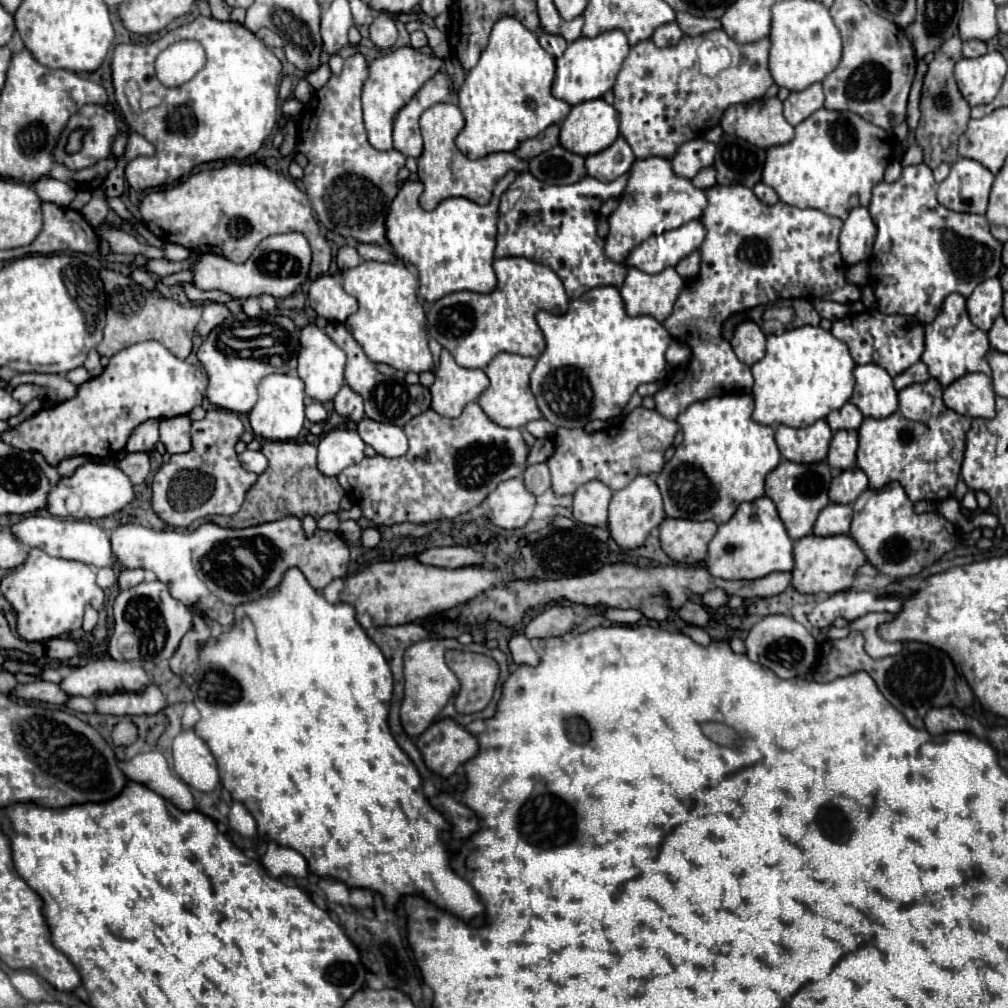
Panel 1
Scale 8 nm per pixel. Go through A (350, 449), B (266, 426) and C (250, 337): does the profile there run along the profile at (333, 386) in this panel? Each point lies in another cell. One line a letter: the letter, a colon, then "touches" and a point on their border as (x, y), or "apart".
A: apart
B: touches (303, 383)
C: touches (298, 352)

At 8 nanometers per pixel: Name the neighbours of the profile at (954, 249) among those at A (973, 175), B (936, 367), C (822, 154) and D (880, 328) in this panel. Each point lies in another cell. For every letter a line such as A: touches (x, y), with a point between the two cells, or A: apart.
A: touches (953, 210)
B: touches (943, 302)
C: touches (871, 192)
D: touches (901, 314)

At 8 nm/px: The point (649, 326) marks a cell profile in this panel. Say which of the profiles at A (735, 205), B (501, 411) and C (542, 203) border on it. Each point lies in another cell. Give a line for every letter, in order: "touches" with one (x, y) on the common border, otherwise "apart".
A: touches (667, 331)
B: touches (532, 392)
C: touches (593, 287)

